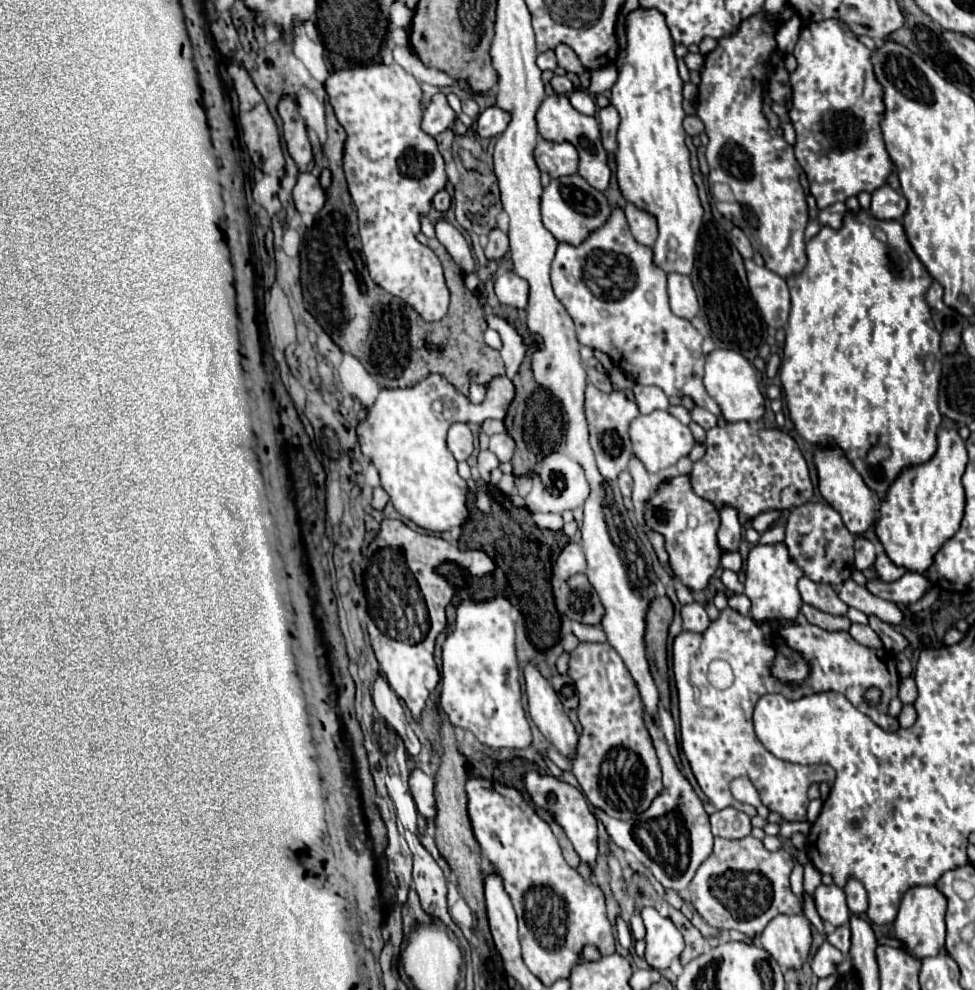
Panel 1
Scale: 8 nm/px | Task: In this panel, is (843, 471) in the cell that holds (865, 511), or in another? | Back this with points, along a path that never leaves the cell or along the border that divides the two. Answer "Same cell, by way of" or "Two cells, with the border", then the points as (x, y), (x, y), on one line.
Same cell, by way of (865, 510), (850, 482)

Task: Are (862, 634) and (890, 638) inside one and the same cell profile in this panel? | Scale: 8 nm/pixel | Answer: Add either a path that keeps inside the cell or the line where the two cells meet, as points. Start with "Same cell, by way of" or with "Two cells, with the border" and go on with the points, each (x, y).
Two cells, with the border (868, 625), (871, 625), (871, 628), (881, 637), (884, 644), (883, 650)

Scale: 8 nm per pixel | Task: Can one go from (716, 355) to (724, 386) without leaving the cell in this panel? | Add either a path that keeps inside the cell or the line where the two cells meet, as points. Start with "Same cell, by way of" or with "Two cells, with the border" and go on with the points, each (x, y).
Same cell, by way of (718, 374)

